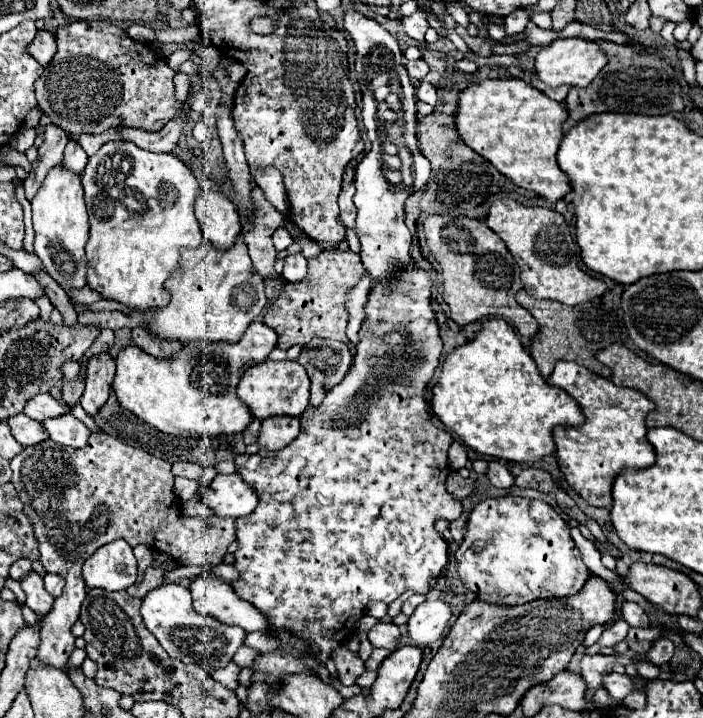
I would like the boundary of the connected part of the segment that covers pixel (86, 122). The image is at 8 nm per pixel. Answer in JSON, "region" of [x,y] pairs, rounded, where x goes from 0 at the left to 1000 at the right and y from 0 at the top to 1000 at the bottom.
{"region":[[[108,28],[85,36],[77,47],[83,72],[74,86],[63,95],[60,109],[51,111],[51,142],[65,156],[80,175],[88,175],[97,187],[142,187],[165,175],[188,175],[211,184],[230,181],[242,167],[253,164],[262,145],[248,136],[248,97],[236,92],[236,81],[222,75],[213,61],[191,58],[182,53],[179,42],[156,28]]]}

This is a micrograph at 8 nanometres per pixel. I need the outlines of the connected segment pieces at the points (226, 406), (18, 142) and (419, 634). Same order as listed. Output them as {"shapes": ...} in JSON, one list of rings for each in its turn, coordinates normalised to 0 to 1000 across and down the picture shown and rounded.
{"shapes":[[[[358,448],[336,479],[265,476],[245,499],[225,501],[196,482],[179,482],[165,496],[165,526],[159,540],[171,565],[245,607],[313,607],[344,602],[358,577],[336,552],[344,521],[381,499],[395,468],[373,448]]],[[[31,178],[23,192],[20,192],[20,206],[26,212],[37,212],[46,201],[48,201],[48,192],[51,192],[51,184],[48,181],[40,181],[40,178]]],[[[609,836],[597,841],[580,864],[580,886],[589,900],[603,903],[626,891],[643,852],[632,836]]]]}

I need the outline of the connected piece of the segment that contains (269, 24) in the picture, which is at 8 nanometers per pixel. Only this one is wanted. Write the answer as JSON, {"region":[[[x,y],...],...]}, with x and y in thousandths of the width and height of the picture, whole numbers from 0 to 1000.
{"region":[[[361,25],[356,39],[364,47],[384,47],[384,45],[390,45],[390,28],[384,28],[384,25]]]}

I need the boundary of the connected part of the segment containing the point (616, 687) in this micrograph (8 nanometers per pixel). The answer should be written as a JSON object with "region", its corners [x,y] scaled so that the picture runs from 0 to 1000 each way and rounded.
{"region":[[[868,936],[868,939],[859,944],[856,958],[868,967],[871,975],[885,978],[885,975],[890,972],[890,967],[899,964],[899,961],[910,961],[910,964],[916,964],[916,958],[919,958],[919,947],[913,947],[913,944],[896,944],[896,942],[890,942],[890,939]]]}

